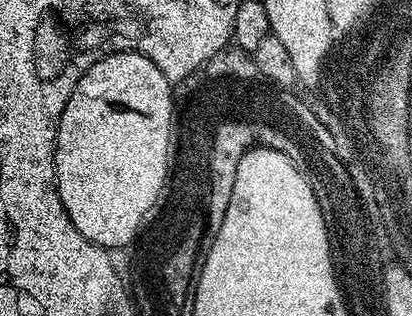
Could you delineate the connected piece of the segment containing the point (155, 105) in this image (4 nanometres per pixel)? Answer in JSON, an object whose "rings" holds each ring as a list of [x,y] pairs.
{"rings":[[[118,50],[114,54],[106,54],[100,60],[96,60],[96,64],[92,64],[92,68],[88,68],[88,72],[80,76],[76,88],[72,88],[72,96],[68,96],[68,104],[64,104],[64,112],[58,121],[58,144],[54,148],[54,175],[58,181],[60,200],[64,204],[64,212],[68,212],[72,224],[76,224],[76,232],[80,232],[80,236],[84,236],[92,244],[107,251],[114,250],[117,246],[126,246],[130,241],[133,243],[139,237],[146,213],[153,208],[158,193],[162,194],[167,185],[167,170],[172,165],[166,157],[167,118],[176,109],[176,102],[170,95],[170,90],[172,83],[166,79],[164,72],[160,72],[160,68],[156,68],[156,64],[152,64],[152,60],[148,60],[148,56],[131,50]]]}

